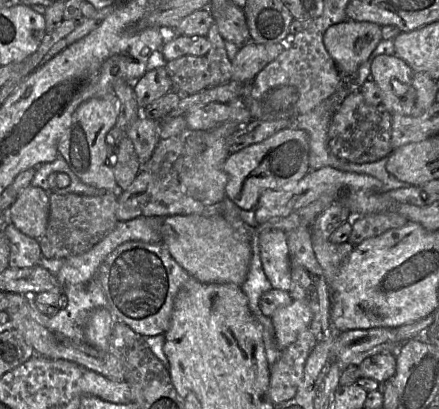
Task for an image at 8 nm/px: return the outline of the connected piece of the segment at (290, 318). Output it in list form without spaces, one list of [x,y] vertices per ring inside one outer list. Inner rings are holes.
[[[293,300],[278,308],[271,318],[275,344],[283,350],[296,340],[300,332],[309,328],[313,313],[305,303]]]

